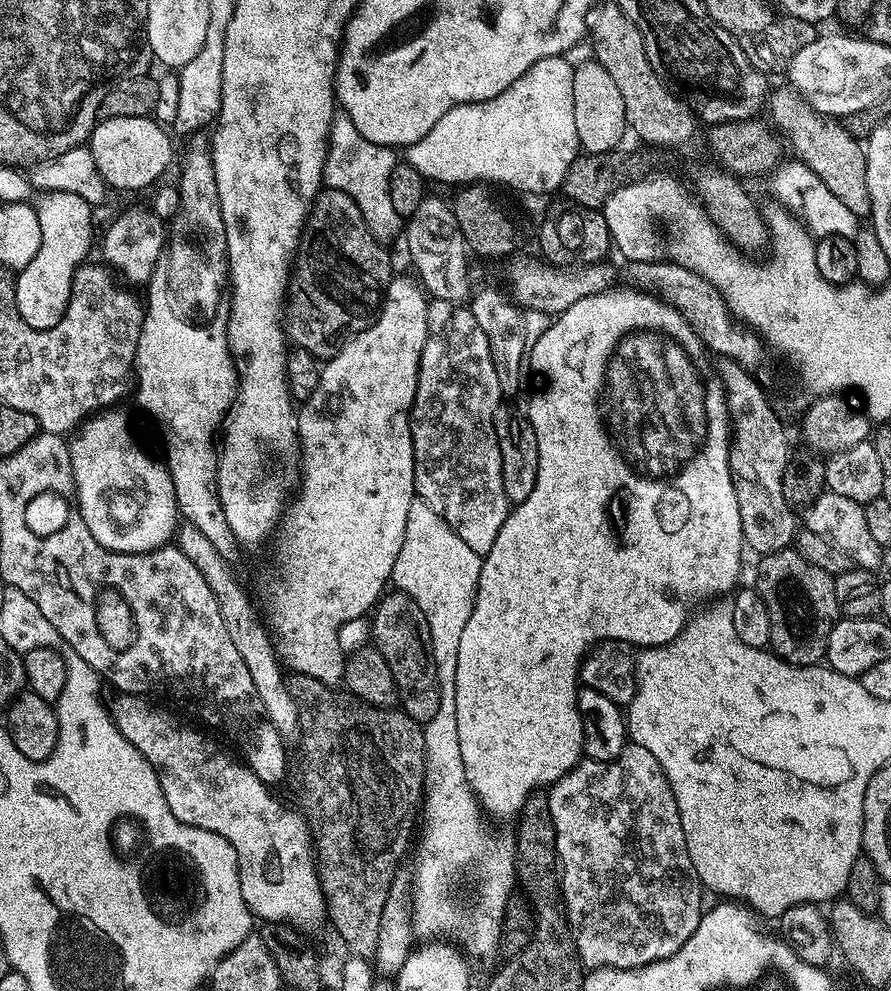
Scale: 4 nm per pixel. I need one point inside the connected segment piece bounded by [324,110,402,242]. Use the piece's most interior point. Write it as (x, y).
(359, 168)

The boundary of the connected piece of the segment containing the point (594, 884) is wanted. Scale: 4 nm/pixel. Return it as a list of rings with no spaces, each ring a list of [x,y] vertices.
[[[629,743],[627,754],[619,756],[616,760],[589,760],[581,759],[580,763],[573,766],[565,776],[556,781],[547,789],[546,799],[549,812],[552,815],[554,830],[556,831],[556,843],[554,851],[560,859],[560,876],[558,875],[558,887],[563,892],[568,892],[568,910],[572,916],[572,928],[576,928],[576,941],[580,943],[580,952],[584,952],[584,960],[590,964],[628,964],[630,969],[641,968],[642,965],[652,964],[654,961],[665,960],[679,950],[698,928],[704,910],[702,900],[703,893],[697,888],[692,892],[692,884],[682,880],[682,872],[688,872],[688,859],[684,853],[682,836],[680,834],[679,821],[676,820],[676,807],[668,794],[664,777],[656,769],[654,754],[646,750],[646,746],[638,746]]]

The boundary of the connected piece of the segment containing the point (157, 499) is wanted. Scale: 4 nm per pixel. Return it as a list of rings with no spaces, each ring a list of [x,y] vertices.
[[[100,410],[89,416],[71,437],[76,504],[86,522],[86,530],[98,538],[102,547],[109,548],[111,552],[153,552],[156,548],[165,547],[173,539],[178,526],[174,484],[168,476],[167,467],[140,449],[127,414],[112,411],[116,410]]]

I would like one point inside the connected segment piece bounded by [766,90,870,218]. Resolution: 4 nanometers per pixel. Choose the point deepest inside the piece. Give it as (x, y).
(819, 142)

